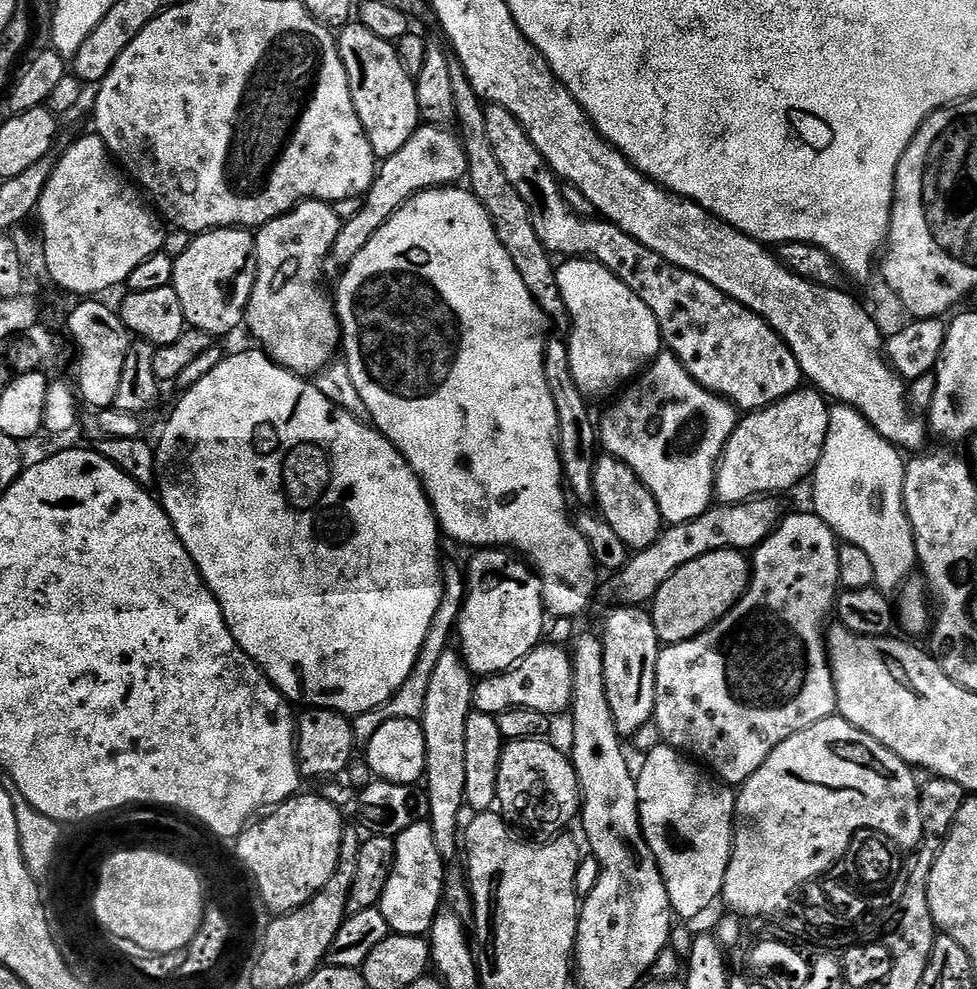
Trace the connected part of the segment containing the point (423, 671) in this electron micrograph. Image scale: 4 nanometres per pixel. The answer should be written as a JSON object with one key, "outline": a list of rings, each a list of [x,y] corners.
{"outline":[[[445,561],[441,565],[441,572],[444,578],[443,600],[434,619],[430,622],[429,633],[422,644],[418,654],[418,660],[415,662],[414,670],[406,682],[399,687],[398,693],[392,696],[383,706],[375,708],[374,711],[366,711],[362,715],[352,720],[352,732],[356,736],[357,745],[364,746],[380,729],[380,726],[390,719],[412,719],[419,721],[424,713],[426,702],[427,687],[430,686],[430,674],[434,674],[434,669],[438,666],[438,661],[442,654],[449,651],[450,638],[453,639],[454,629],[457,621],[460,619],[461,606],[464,604],[464,593],[466,591],[466,574],[463,567],[454,562]]]}

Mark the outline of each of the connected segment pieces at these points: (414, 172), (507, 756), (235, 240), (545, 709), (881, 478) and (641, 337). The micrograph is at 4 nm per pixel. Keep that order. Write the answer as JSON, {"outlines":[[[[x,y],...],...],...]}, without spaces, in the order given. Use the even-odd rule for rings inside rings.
{"outlines":[[[[421,126],[416,129],[410,142],[398,150],[398,154],[390,154],[379,161],[374,182],[368,195],[363,197],[361,212],[340,225],[340,233],[328,255],[326,268],[329,273],[343,273],[350,262],[362,254],[362,246],[366,246],[366,242],[370,242],[370,238],[374,238],[374,234],[386,226],[386,222],[410,197],[429,192],[432,188],[459,185],[467,177],[468,158],[464,141],[455,131],[448,131],[452,130],[444,126]]],[[[544,738],[510,740],[505,743],[498,762],[498,790],[496,802],[509,825],[521,824],[536,832],[560,834],[572,819],[582,812],[582,797],[578,774],[571,759],[564,756]]],[[[216,228],[212,232],[199,233],[186,254],[175,257],[170,287],[178,294],[178,302],[182,304],[185,325],[220,338],[244,324],[244,307],[248,305],[255,277],[256,242],[253,233],[243,228]]],[[[541,643],[510,671],[477,679],[472,689],[472,707],[477,712],[495,717],[511,708],[538,710],[538,714],[546,714],[549,718],[556,718],[559,712],[567,713],[572,707],[572,662],[569,653],[563,647]]],[[[836,406],[830,411],[830,426],[822,458],[816,463],[814,479],[811,481],[811,507],[816,515],[822,518],[822,522],[826,522],[826,526],[832,528],[837,541],[859,546],[870,557],[874,566],[874,586],[885,594],[899,593],[917,567],[914,530],[910,526],[910,518],[904,512],[906,460],[900,456],[903,456],[901,449],[882,438],[882,434],[878,434],[878,430],[870,426],[860,411],[851,406]]],[[[568,258],[558,268],[562,298],[568,303],[572,329],[567,337],[570,370],[586,398],[615,393],[660,355],[660,327],[646,302],[609,268],[591,258]]]]}

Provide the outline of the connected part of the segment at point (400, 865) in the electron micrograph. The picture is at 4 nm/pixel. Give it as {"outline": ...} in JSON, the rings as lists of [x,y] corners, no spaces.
{"outline":[[[417,819],[402,834],[398,834],[396,841],[396,865],[390,870],[390,878],[386,881],[386,890],[382,890],[379,910],[382,918],[386,918],[389,933],[397,936],[427,937],[432,931],[432,923],[446,900],[446,861],[438,854],[438,845],[434,842],[434,830],[427,819]]]}

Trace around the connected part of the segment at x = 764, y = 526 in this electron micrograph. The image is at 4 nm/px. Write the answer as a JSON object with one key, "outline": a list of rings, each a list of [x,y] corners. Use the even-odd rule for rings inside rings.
{"outline":[[[771,495],[757,496],[755,500],[748,500],[745,504],[720,504],[709,508],[690,522],[665,527],[655,542],[629,555],[623,568],[609,575],[605,584],[603,581],[599,585],[599,599],[604,599],[608,606],[648,606],[658,590],[662,590],[662,582],[666,582],[670,574],[686,566],[686,562],[694,562],[694,558],[702,558],[702,554],[727,548],[751,553],[781,522],[782,511],[780,512],[780,504],[776,500],[779,499]]]}

